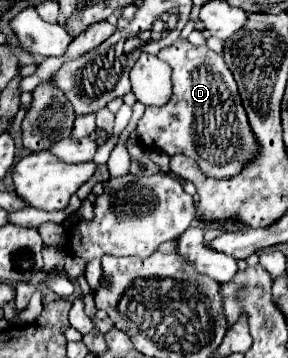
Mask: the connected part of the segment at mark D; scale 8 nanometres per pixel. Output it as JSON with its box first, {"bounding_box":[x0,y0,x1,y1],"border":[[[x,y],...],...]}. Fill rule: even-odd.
{"bounding_box":[138,38,256,178],"border":[[[180,38],[176,40],[176,44],[164,48],[158,54],[158,58],[164,60],[172,68],[174,94],[166,106],[146,108],[138,124],[138,136],[140,136],[142,146],[150,148],[150,144],[154,144],[160,150],[164,150],[168,156],[184,154],[192,158],[206,176],[212,176],[212,178],[228,178],[240,172],[240,168],[256,156],[256,138],[252,136],[252,130],[248,128],[248,118],[246,118],[242,100],[238,96],[236,80],[232,72],[228,70],[224,56],[212,52],[208,46],[192,46],[188,40]]]}

